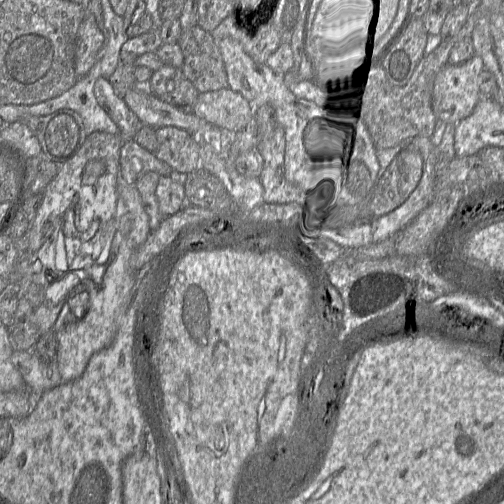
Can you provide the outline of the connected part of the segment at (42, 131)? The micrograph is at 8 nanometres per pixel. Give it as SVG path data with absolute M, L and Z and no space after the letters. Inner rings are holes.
M71 109L44 116L22 116L19 121L35 134L44 156L57 164L70 159L86 139L82 118Z

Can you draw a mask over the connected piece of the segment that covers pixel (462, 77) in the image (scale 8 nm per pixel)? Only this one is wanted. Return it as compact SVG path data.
M475 54L463 64L447 64L438 72L432 95L437 120L456 124L472 113L481 99L478 76L483 70L483 60Z

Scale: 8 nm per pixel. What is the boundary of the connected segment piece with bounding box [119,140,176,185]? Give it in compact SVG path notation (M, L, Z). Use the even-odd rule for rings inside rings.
M128 140L121 146L119 163L121 176L130 185L135 185L147 172L156 172L160 177L176 175L165 162L133 140Z

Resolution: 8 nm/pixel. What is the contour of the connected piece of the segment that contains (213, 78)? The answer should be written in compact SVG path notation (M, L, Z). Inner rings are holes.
M193 26L181 32L177 44L184 57L181 71L199 93L228 88L223 58L210 32Z

